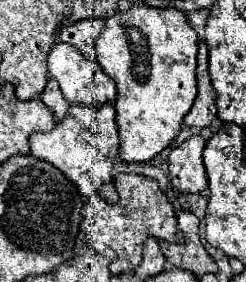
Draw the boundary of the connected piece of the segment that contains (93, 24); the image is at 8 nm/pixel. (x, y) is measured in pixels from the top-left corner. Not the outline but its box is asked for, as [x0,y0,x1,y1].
[59,18,105,60]

